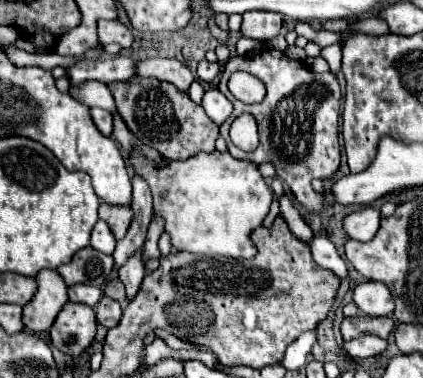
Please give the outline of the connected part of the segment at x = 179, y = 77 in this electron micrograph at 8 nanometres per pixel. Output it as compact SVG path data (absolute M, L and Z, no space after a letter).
M142 59L142 61L136 61L136 73L140 77L156 77L162 81L170 81L184 93L194 81L194 75L190 73L190 69L182 65L178 59Z

